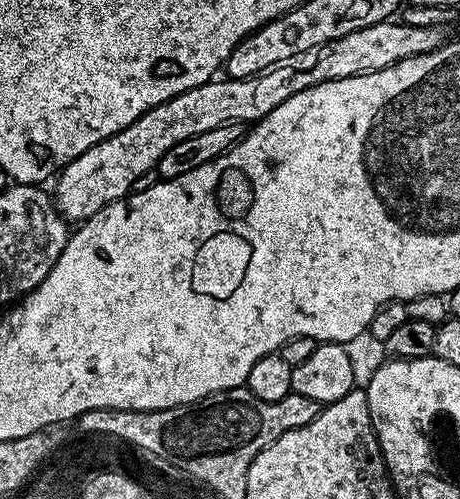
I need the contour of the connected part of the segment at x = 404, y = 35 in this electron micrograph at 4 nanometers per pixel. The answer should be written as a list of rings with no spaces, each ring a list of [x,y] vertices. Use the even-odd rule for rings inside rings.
[[[394,18],[381,20],[372,26],[364,26],[364,30],[352,30],[352,34],[344,34],[344,38],[324,42],[324,46],[312,46],[312,50],[304,50],[304,54],[296,54],[296,58],[268,68],[265,72],[259,72],[257,76],[236,78],[235,80],[229,78],[209,80],[206,84],[196,86],[192,90],[148,110],[136,122],[132,122],[132,126],[112,134],[112,138],[104,138],[104,142],[100,142],[96,146],[84,150],[84,154],[77,156],[71,164],[59,171],[56,177],[58,185],[52,188],[54,203],[57,204],[59,212],[67,222],[81,222],[92,218],[92,214],[104,210],[104,206],[130,195],[136,178],[157,169],[160,158],[164,158],[164,154],[168,154],[168,150],[172,150],[172,146],[176,146],[176,142],[184,142],[184,138],[204,134],[204,130],[213,130],[215,126],[245,125],[246,120],[250,120],[249,122],[263,120],[265,116],[272,114],[272,110],[276,110],[276,106],[280,106],[280,102],[288,102],[288,98],[292,98],[292,94],[300,94],[300,90],[308,90],[320,82],[328,82],[336,78],[352,78],[360,74],[368,74],[372,70],[384,70],[384,66],[398,64],[404,58],[412,58],[416,54],[428,54],[444,43],[442,32],[441,27],[410,26]]]

